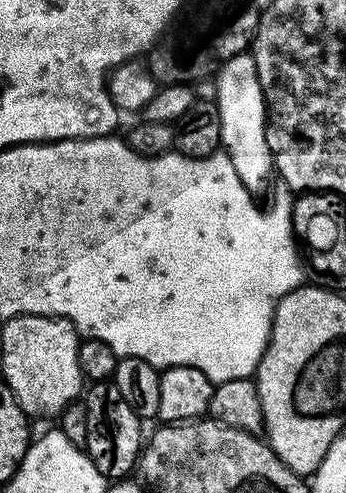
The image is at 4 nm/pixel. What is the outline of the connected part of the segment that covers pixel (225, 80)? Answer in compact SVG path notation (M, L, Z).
M254 54L232 55L218 68L217 78L222 150L233 161L233 169L237 169L237 177L241 177L248 191L260 193L267 187L267 178L272 178L273 156L267 144L267 105L263 101Z

